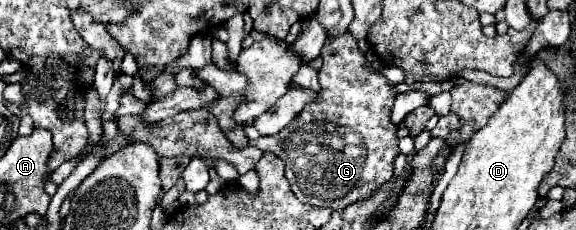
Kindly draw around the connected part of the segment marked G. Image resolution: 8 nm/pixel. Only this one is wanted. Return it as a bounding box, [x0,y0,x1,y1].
[244,32,400,210]

